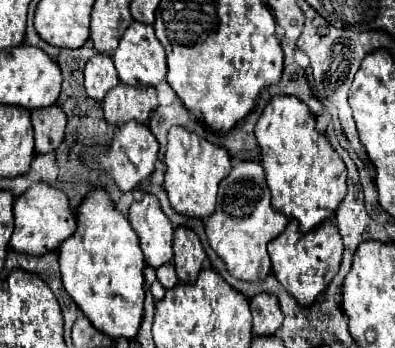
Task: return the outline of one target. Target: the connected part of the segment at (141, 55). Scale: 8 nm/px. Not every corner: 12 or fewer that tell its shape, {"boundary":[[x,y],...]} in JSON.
{"boundary":[[134,21],[114,53],[126,85],[166,81],[164,47]]}

